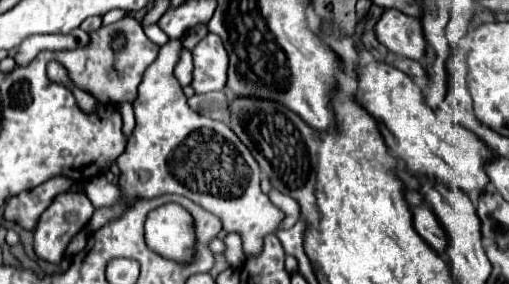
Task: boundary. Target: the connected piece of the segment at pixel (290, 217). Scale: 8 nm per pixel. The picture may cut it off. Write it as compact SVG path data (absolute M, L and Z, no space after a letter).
M271 189L269 193L269 201L283 213L283 221L279 225L279 229L289 229L295 225L295 221L299 219L299 205L295 199L291 199L289 195L283 195L275 189Z

